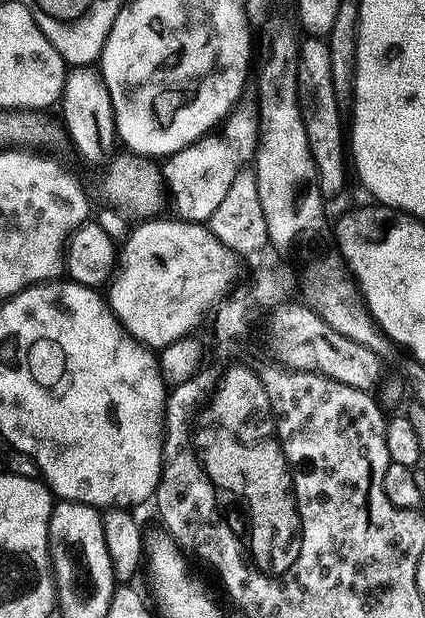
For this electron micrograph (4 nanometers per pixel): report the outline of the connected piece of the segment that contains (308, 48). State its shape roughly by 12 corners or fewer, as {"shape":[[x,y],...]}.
{"shape":[[330,44],[298,49],[298,107],[323,196],[346,183]]}

